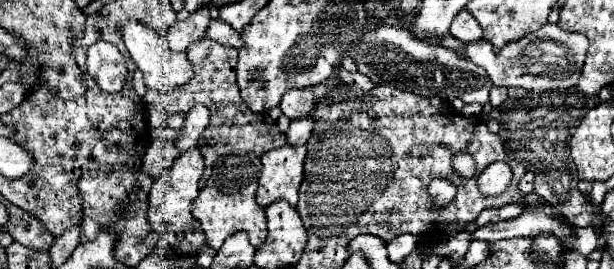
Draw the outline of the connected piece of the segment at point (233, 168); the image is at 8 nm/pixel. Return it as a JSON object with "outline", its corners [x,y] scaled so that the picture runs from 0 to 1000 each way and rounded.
{"outline":[[[389,569],[376,606],[360,606],[350,621],[340,658],[334,703],[327,703],[324,732],[314,755],[314,807],[324,822],[327,859],[334,866],[334,903],[350,933],[363,911],[363,896],[386,866],[402,859],[406,896],[422,918],[435,881],[435,814],[428,777],[415,762],[415,703],[425,643],[425,599],[415,569]]]}

